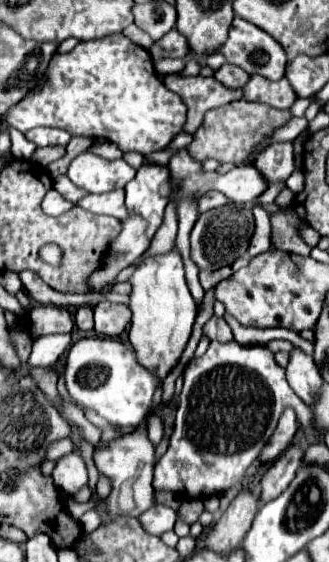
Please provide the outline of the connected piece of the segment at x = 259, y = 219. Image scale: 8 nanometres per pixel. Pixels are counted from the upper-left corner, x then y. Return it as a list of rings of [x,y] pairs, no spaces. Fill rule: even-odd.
[[[255,205],[253,217],[255,217],[255,233],[251,237],[249,255],[257,257],[259,253],[271,249],[271,223],[269,223],[269,215],[263,211],[261,205]]]

